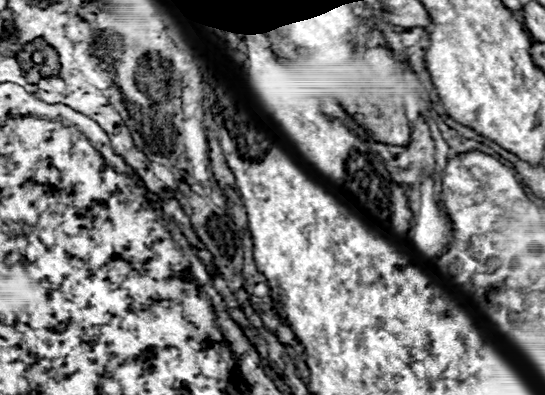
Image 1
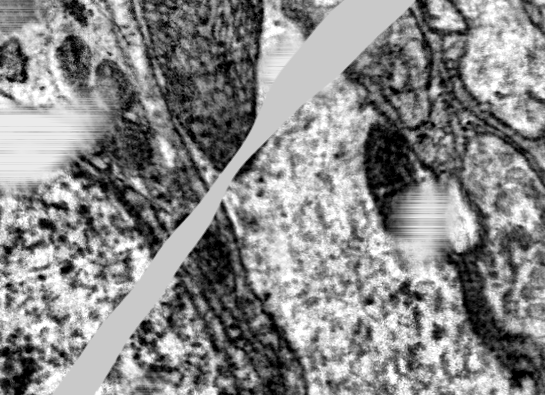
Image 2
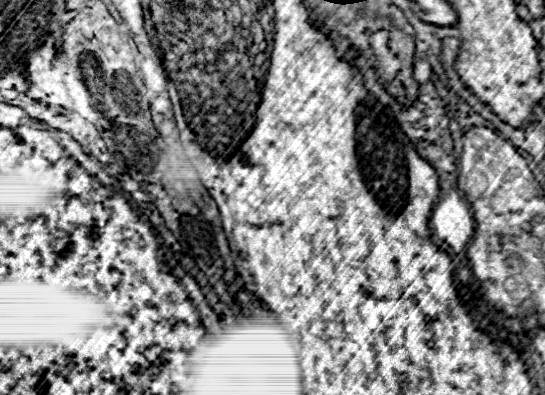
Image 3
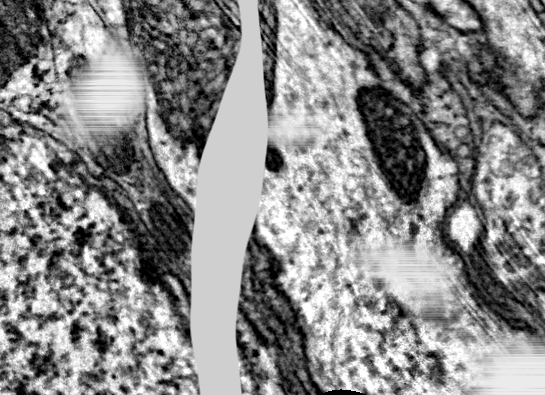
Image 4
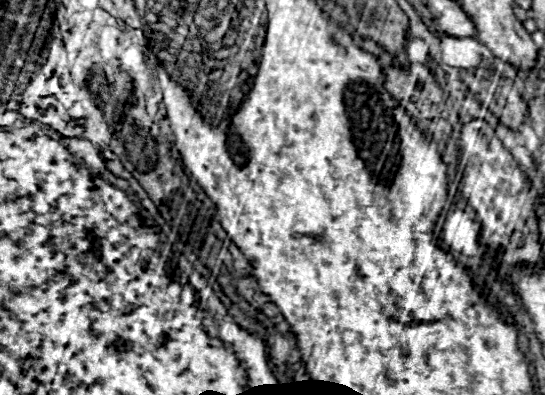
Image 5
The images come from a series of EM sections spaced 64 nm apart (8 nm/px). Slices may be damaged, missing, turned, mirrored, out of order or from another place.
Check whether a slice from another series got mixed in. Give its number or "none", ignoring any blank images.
none

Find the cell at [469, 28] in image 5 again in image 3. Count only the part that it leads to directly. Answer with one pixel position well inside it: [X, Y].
[433, 7]

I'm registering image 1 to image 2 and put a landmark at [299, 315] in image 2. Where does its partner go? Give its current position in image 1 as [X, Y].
[307, 294]

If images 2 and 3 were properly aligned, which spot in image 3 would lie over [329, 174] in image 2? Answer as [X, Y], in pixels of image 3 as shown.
[320, 167]

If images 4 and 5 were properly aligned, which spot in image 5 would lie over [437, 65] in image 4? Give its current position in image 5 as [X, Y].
[425, 65]

